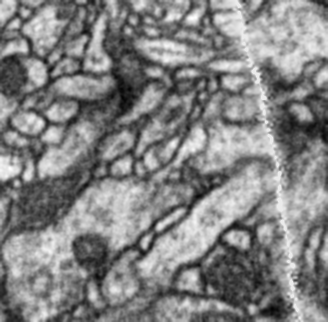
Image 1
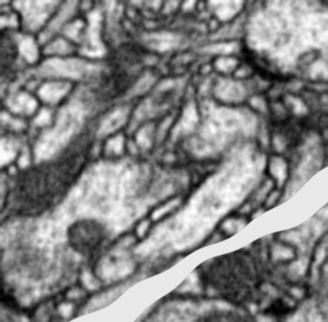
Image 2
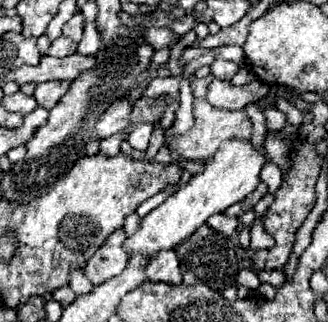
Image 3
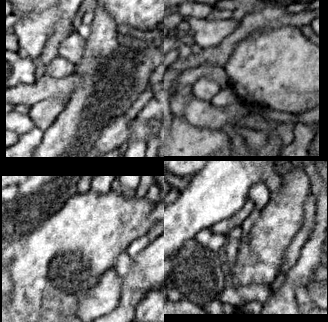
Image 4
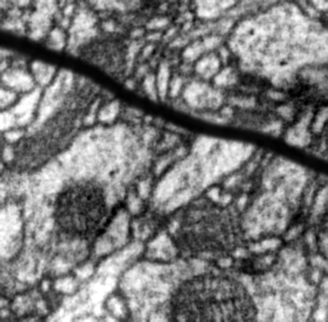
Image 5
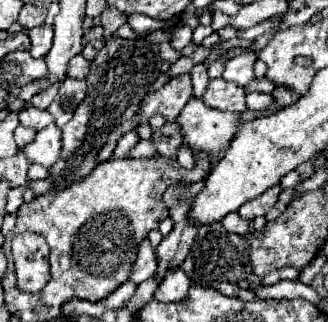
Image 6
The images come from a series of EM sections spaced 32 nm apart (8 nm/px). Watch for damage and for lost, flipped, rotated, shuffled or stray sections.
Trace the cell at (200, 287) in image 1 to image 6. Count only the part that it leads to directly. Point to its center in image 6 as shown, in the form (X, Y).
(175, 286)

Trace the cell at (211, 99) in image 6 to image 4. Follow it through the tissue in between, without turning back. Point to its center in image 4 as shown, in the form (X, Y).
(200, 113)

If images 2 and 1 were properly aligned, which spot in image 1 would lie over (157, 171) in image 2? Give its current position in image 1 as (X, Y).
(162, 186)

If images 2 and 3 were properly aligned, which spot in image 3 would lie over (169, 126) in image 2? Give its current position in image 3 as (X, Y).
(164, 130)

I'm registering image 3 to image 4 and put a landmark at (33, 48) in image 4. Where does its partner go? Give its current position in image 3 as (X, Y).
(37, 29)

